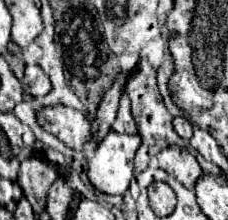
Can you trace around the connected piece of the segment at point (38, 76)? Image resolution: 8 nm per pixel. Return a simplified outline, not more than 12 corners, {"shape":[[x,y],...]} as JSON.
{"shape":[[27,65],[23,89],[31,97],[51,91],[51,81],[39,65]]}

